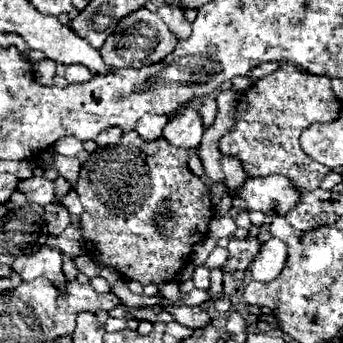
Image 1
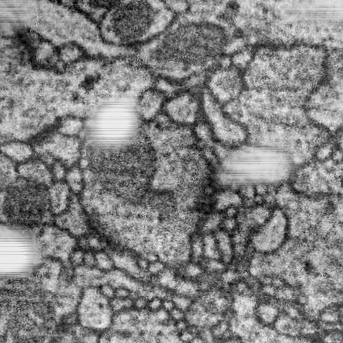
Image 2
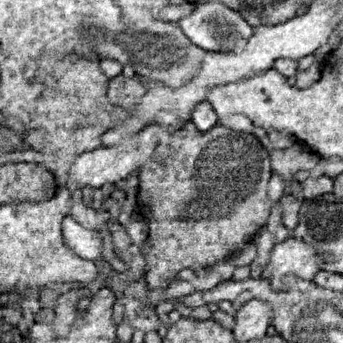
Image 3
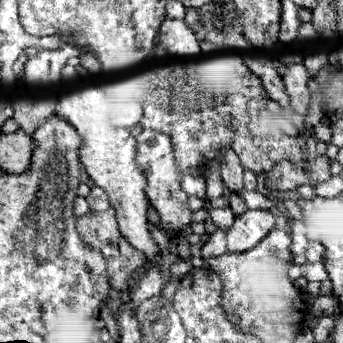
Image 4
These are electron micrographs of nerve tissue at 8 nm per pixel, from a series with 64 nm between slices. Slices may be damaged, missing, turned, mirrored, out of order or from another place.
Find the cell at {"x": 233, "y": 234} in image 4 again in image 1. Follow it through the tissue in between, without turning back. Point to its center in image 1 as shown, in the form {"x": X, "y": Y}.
{"x": 267, "y": 266}

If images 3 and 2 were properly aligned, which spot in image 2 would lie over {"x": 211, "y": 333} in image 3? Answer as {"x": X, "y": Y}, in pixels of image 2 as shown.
{"x": 132, "y": 322}

